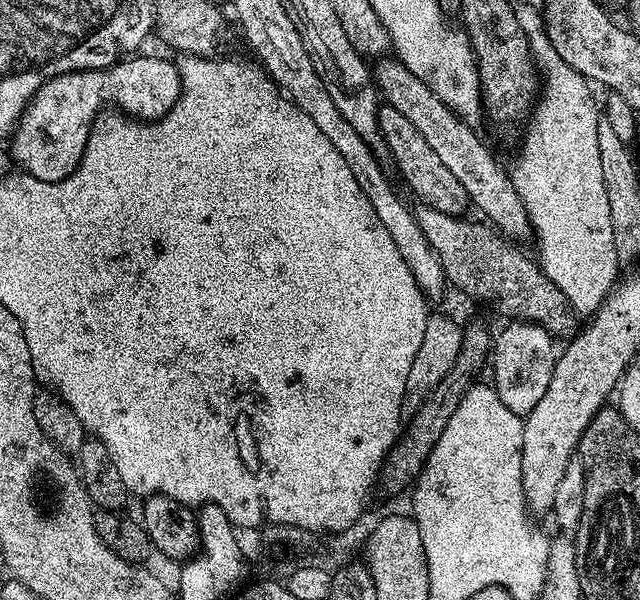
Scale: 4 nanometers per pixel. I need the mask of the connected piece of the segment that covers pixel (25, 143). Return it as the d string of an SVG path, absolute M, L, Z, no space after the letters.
M140 55L125 58L111 68L67 72L47 80L25 106L10 137L10 155L15 167L42 182L66 178L78 166L92 124L105 106L115 106L121 113L145 122L162 119L180 97L181 69L160 56Z

